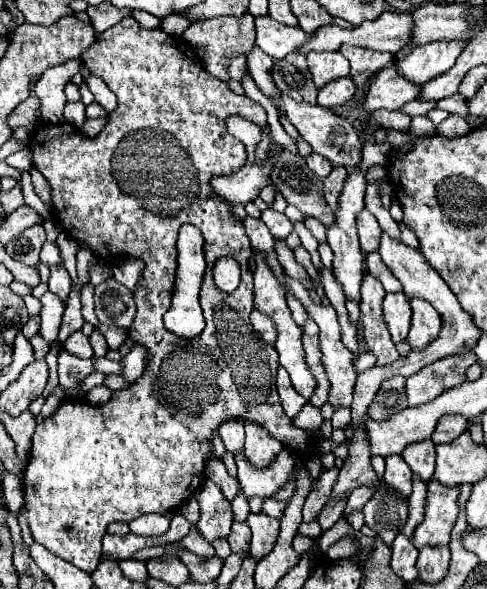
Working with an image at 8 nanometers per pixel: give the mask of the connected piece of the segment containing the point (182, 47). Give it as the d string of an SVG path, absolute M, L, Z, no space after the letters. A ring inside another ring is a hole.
M125 17L105 33L99 33L95 45L81 53L81 61L117 95L119 105L109 115L109 123L93 139L85 137L69 123L41 125L35 129L29 143L33 165L53 187L53 209L59 225L77 241L85 241L99 255L129 255L145 261L141 281L135 289L137 315L129 329L131 339L149 351L145 373L129 389L115 391L103 405L63 401L51 417L41 419L33 435L31 459L23 477L25 507L29 509L33 539L87 573L99 565L101 537L109 523L129 523L145 513L165 515L199 491L205 479L205 461L211 451L211 431L227 417L263 425L277 441L299 455L309 455L313 449L311 435L295 429L281 407L275 385L279 367L277 351L259 337L249 321L255 309L249 237L241 221L233 219L231 207L215 197L209 185L213 175L231 175L247 161L245 145L229 133L225 119L241 115L257 125L267 125L267 113L259 103L235 95L225 81L209 75L187 41L181 37L161 37L161 33L161 29L141 29L133 17ZM185 223L193 223L201 229L207 261L199 293L207 325L203 333L193 339L181 339L163 325L163 313L171 305L177 269L177 233ZM223 255L233 255L241 265L241 283L231 293L223 293L213 283L213 265Z

